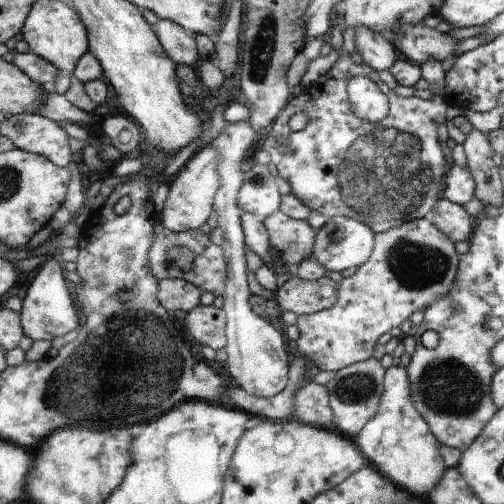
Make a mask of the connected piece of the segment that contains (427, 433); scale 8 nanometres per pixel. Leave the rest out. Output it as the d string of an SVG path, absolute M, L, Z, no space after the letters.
M392 365L387 369L388 390L382 390L376 418L368 422L368 430L359 434L357 441L360 450L367 455L370 467L392 479L396 486L400 486L414 497L428 497L447 470L442 445L415 406L407 368Z

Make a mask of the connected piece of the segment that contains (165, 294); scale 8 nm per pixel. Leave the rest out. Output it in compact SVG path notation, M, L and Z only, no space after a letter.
M182 279L159 282L159 301L168 310L188 312L200 304L202 290Z

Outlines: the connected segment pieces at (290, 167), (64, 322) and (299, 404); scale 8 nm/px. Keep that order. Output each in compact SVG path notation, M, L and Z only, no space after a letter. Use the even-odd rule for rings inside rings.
M339 54L338 60L326 74L322 74L314 84L307 85L298 96L289 99L289 104L280 111L266 136L264 149L269 163L289 182L291 193L311 211L320 212L326 218L346 216L360 219L374 232L380 233L406 221L430 217L434 204L442 198L443 188L438 186L444 182L442 178L446 174L446 160L440 150L440 126L446 124L444 120L446 104L440 95L433 95L430 99L420 99L415 95L398 96L380 79L377 70L372 70L364 63L354 64L349 54ZM358 76L370 78L388 99L388 116L380 124L373 125L367 120L360 120L352 112L347 88L350 78ZM296 112L308 116L308 125L303 130L292 132L288 120ZM280 138L286 140L286 150L280 150Z
M48 257L47 261L37 270L32 284L26 292L19 312L20 326L23 333L31 340L53 340L58 336L64 336L78 326L78 312L72 300L72 294L66 292L66 278L64 270L54 257Z
M308 379L294 394L294 418L302 423L334 427L335 413L331 409L330 391L326 385L319 385Z

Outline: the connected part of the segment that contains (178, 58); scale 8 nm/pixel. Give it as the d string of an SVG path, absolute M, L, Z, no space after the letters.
M168 19L158 20L154 27L166 53L182 66L194 67L199 61L198 47L193 34Z

